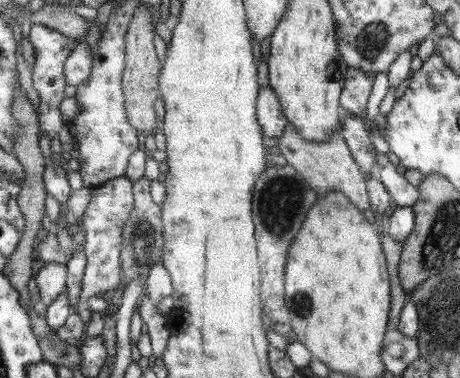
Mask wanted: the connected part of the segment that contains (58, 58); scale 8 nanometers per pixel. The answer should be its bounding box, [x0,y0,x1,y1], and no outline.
[29,24,73,139]

